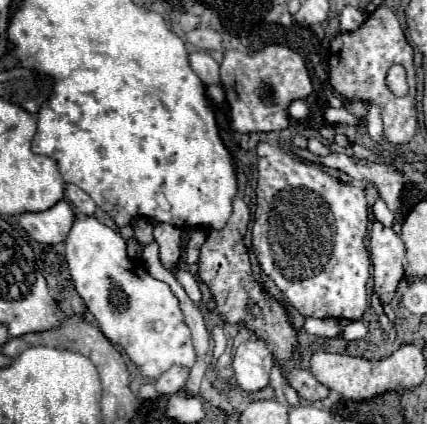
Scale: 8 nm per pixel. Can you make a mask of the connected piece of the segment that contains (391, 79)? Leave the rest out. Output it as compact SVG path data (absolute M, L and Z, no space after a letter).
M393 65L386 77L386 83L390 86L390 90L398 96L406 94L408 92L408 86L406 86L406 72L401 65Z

